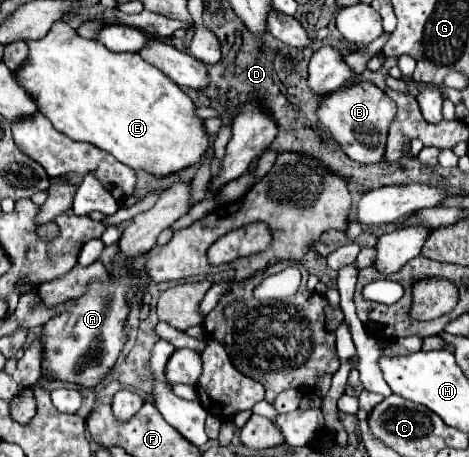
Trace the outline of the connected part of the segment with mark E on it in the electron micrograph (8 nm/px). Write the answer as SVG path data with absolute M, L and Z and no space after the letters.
M64 20L56 22L42 40L28 40L26 44L30 54L22 70L16 72L16 78L26 92L34 96L40 112L68 138L88 142L112 154L128 168L144 170L156 178L194 166L208 152L208 132L204 130L204 120L196 114L194 102L164 72L146 64L140 54L118 54L106 50L98 40L80 38Z

